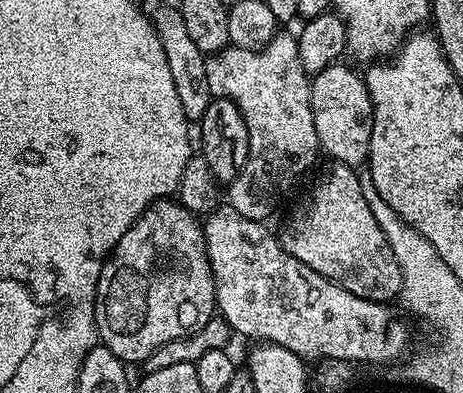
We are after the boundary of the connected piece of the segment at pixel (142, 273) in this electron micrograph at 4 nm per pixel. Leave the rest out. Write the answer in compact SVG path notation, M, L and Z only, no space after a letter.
M162 198L147 206L118 240L96 285L96 332L99 341L125 364L143 363L162 344L196 334L217 313L216 285L204 251L202 222L179 200Z

